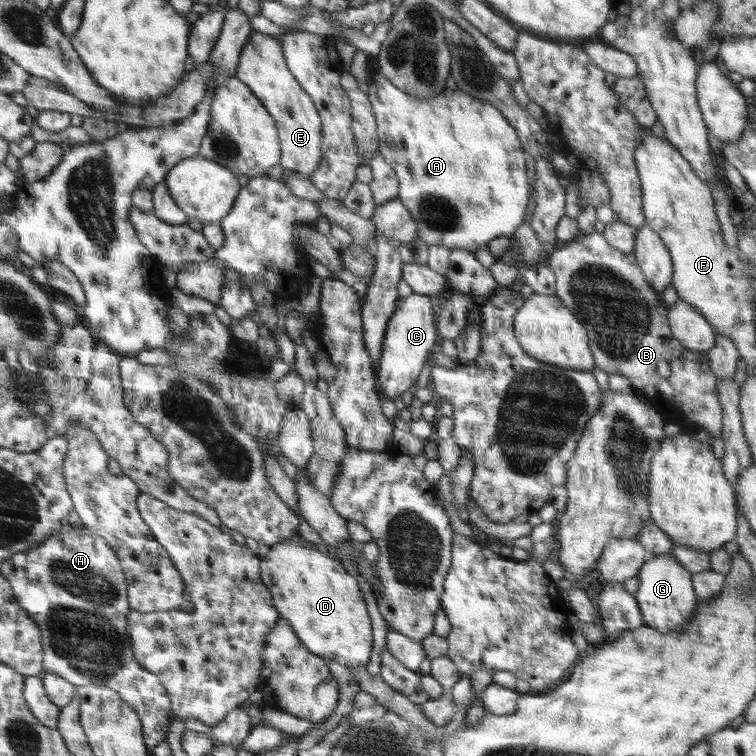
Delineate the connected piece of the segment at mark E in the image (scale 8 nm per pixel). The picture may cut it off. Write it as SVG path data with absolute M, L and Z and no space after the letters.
M252 30L240 53L236 77L260 100L270 116L276 121L280 139L281 160L285 170L298 170L311 178L321 162L322 137L321 118L311 96L302 89L296 77L290 73L282 54L280 38Z

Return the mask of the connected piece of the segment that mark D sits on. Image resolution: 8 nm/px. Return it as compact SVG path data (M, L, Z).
M280 541L265 547L260 557L260 576L272 596L272 602L281 616L288 620L300 643L325 661L334 661L349 668L365 666L373 650L370 615L358 581L344 569L342 561L320 547L306 547L296 541Z

